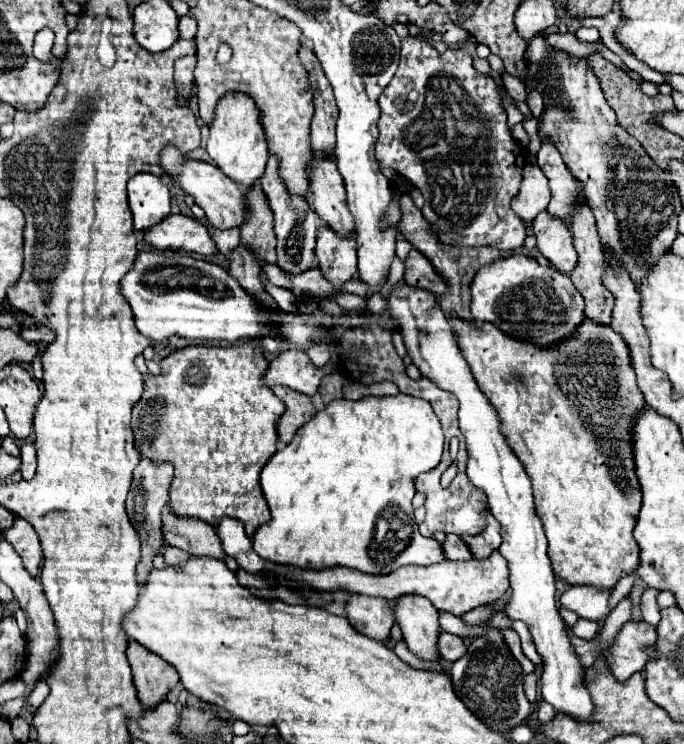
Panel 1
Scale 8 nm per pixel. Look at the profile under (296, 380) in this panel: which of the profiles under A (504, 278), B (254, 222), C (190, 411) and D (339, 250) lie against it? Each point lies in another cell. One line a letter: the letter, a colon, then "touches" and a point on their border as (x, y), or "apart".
A: apart
B: apart
C: touches (262, 378)
D: apart

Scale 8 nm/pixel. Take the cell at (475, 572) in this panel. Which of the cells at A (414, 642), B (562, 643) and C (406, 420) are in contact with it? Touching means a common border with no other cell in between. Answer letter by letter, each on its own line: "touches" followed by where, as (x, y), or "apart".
A: touches (419, 595)
B: touches (507, 566)
C: touches (338, 566)

